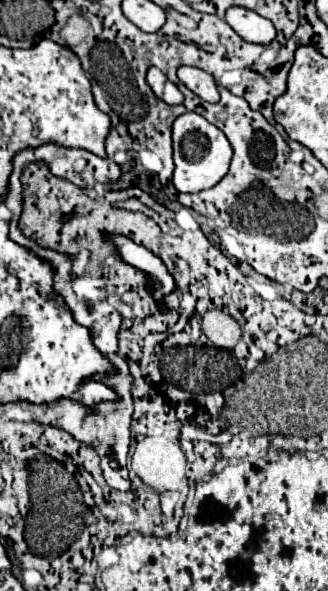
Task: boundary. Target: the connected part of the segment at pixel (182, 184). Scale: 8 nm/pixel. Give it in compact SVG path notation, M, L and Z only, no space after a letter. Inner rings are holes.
M187 112L173 122L173 184L179 192L201 192L215 186L227 174L231 156L233 148L227 136L217 126L207 122L203 116Z

